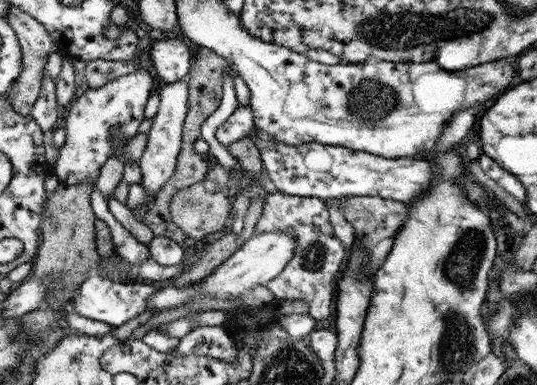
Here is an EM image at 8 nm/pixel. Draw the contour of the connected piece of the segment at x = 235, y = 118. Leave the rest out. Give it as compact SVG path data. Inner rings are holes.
M237 105L236 110L216 129L217 141L227 147L244 138L255 127L251 106Z

